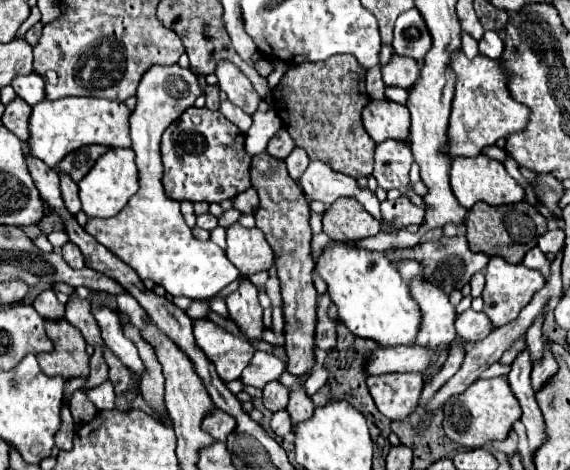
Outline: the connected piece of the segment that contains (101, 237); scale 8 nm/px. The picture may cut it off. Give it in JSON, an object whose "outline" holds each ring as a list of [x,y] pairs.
{"outline":[[[179,64],[151,66],[143,74],[137,88],[137,106],[129,116],[131,148],[137,154],[139,168],[139,190],[117,216],[91,218],[85,226],[85,230],[99,244],[103,244],[109,252],[131,266],[141,280],[149,278],[155,284],[163,286],[171,296],[187,296],[191,300],[213,298],[221,288],[241,276],[217,244],[213,244],[211,240],[201,242],[191,234],[191,228],[185,224],[179,212],[179,202],[171,200],[163,192],[161,184],[161,134],[189,106],[195,104],[199,94],[201,88],[197,76],[189,68],[181,68]]]}

